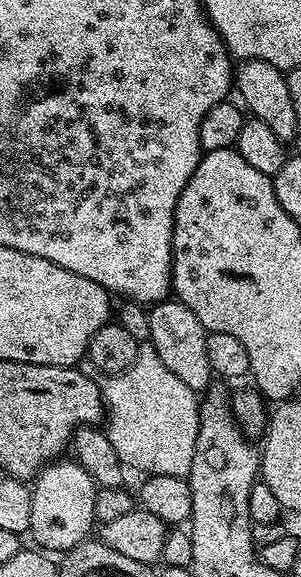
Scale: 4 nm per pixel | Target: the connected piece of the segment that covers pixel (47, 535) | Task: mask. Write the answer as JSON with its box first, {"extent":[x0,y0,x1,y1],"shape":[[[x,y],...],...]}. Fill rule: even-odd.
{"extent":[28,459,98,555],"shape":[[[57,459],[45,466],[40,473],[37,474],[32,482],[32,499],[31,499],[31,521],[28,530],[28,536],[33,536],[32,544],[38,550],[50,551],[54,549],[57,555],[64,554],[66,551],[80,545],[82,541],[90,536],[89,533],[95,529],[97,516],[95,515],[95,495],[98,491],[98,485],[91,479],[91,475],[87,475],[87,471],[76,460]]]}

